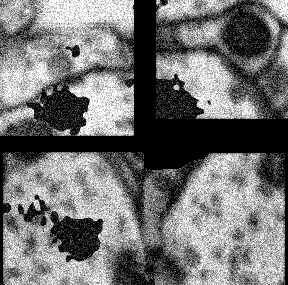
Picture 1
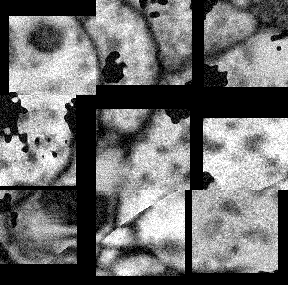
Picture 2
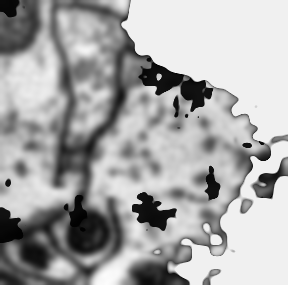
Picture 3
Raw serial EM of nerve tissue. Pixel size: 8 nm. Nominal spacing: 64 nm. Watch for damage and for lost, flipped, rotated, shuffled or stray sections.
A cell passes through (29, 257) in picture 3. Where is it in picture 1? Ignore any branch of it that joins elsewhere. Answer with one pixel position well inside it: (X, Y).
(277, 85)

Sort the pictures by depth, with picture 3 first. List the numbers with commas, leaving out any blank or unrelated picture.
3, 1, 2

